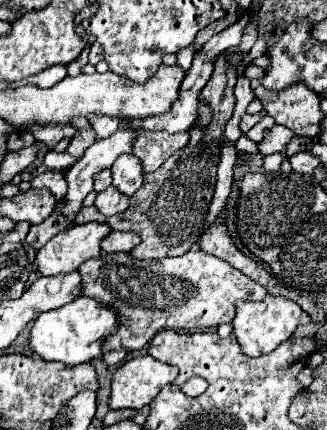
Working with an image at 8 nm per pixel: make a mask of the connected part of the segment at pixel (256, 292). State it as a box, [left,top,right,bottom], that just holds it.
[80,250,268,352]

